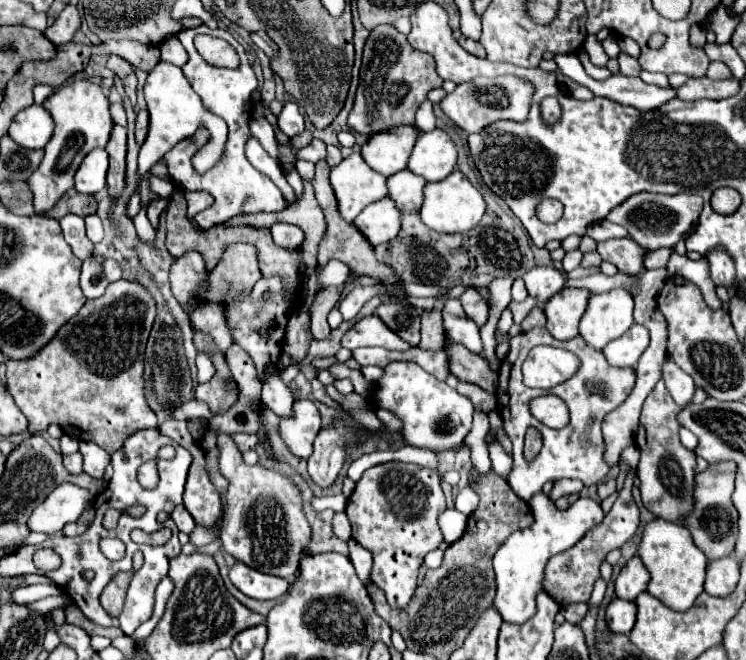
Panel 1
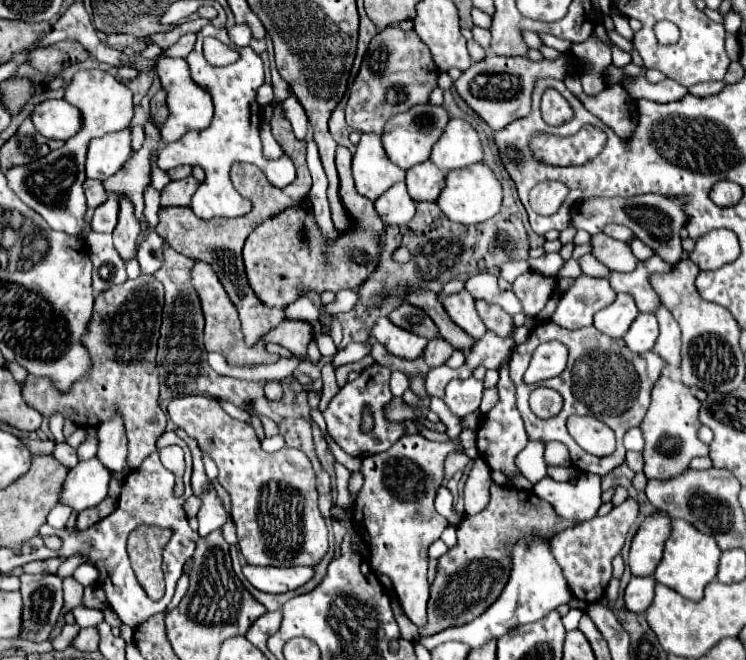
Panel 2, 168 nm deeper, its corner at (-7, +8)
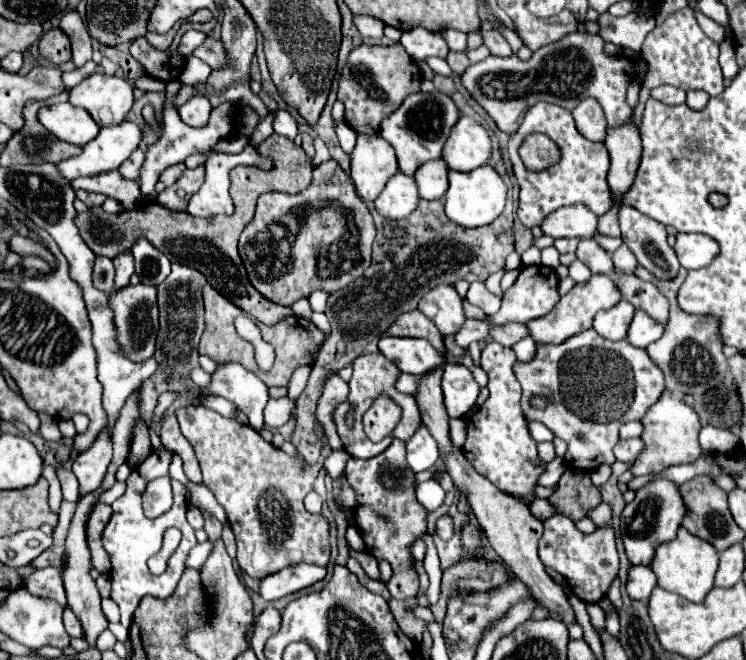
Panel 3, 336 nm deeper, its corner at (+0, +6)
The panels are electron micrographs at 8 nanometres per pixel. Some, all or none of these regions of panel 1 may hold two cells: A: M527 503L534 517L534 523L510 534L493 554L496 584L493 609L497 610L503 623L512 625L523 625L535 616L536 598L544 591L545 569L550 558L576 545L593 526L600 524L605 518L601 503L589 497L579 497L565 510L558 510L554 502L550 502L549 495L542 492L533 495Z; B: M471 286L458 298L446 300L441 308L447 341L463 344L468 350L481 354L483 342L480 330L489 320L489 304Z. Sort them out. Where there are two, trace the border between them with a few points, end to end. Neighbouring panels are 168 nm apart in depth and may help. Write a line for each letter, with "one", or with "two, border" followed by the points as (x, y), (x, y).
A: one
B: two, border (459, 298), (464, 312), (480, 329)

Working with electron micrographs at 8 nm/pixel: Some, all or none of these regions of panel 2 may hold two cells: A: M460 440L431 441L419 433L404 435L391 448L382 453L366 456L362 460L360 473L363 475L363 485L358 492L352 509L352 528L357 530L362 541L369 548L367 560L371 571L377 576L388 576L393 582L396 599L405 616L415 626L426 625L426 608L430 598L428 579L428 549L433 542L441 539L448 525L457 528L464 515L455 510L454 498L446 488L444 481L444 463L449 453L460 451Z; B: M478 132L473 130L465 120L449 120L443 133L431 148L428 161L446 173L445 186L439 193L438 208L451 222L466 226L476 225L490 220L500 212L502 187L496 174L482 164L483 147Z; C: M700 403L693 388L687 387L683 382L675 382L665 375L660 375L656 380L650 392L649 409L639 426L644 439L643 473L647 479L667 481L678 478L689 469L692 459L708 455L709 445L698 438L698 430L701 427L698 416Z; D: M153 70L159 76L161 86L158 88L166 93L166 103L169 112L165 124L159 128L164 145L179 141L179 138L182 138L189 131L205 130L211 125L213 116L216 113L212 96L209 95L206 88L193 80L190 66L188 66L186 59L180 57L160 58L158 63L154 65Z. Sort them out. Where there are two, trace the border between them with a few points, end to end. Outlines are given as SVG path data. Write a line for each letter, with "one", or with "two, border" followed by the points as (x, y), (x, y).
A: two, border (444, 484), (436, 491), (433, 504), (434, 508), (444, 517), (448, 524)
B: two, border (481, 162), (477, 161), (446, 173)
C: one
D: one

